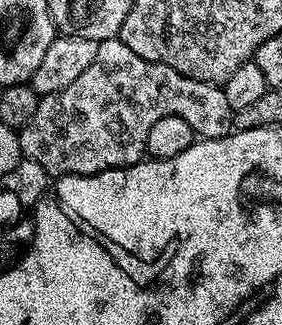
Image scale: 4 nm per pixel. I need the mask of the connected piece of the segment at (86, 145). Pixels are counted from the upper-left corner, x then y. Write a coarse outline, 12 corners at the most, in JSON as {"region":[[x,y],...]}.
{"region":[[118,37],[18,133],[54,179],[126,169],[168,115],[225,137],[221,85]]}

